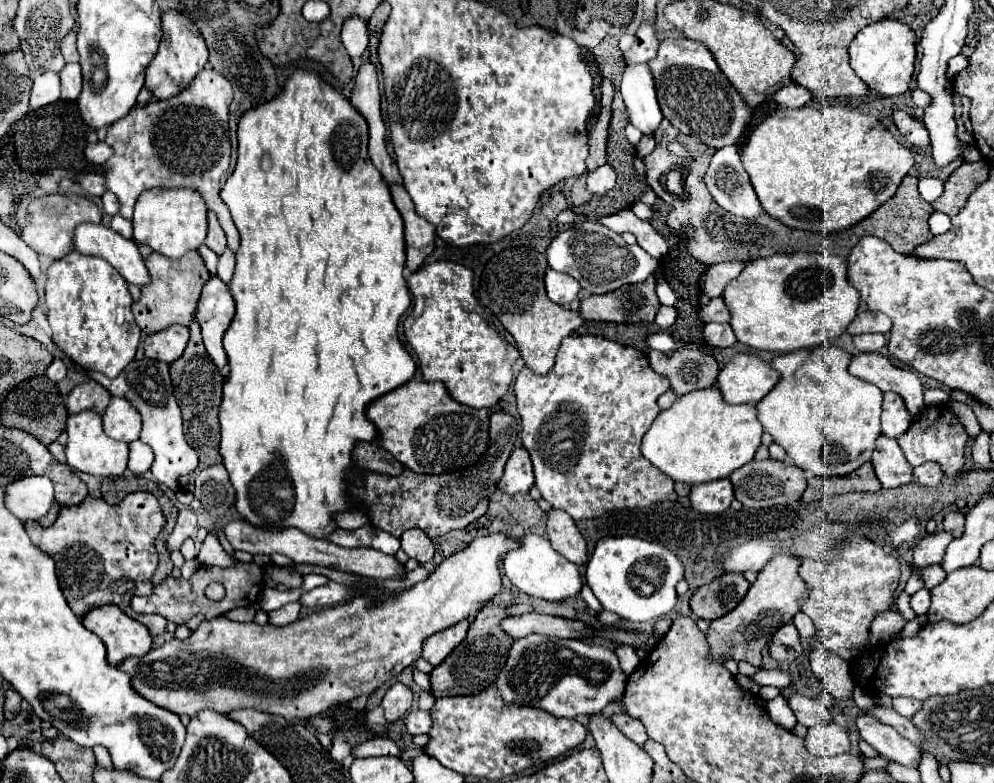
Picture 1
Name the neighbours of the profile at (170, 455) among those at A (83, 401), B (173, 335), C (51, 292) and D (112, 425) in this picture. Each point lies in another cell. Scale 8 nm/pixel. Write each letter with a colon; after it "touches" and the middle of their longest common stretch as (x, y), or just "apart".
A: touches (102, 386)
B: touches (157, 360)
C: touches (111, 376)
D: touches (135, 409)

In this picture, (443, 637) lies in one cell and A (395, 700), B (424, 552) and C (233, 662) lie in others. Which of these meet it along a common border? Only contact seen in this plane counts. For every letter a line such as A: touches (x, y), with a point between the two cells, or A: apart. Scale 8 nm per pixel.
A: apart
B: apart
C: touches (440, 630)

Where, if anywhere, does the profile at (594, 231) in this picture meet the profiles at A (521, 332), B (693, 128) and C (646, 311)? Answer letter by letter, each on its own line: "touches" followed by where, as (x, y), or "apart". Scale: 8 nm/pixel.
A: touches (546, 259)
B: apart
C: touches (621, 286)

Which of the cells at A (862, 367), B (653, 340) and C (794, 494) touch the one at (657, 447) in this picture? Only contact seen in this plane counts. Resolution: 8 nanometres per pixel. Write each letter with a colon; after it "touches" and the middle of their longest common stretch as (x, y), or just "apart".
A: apart
B: apart
C: touches (739, 468)

